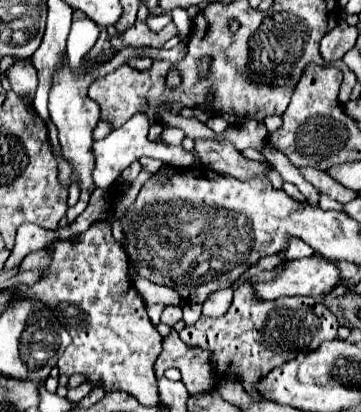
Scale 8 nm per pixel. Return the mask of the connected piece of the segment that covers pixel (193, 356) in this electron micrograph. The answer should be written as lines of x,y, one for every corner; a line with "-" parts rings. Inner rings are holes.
171,329
171,333
163,339
163,351
155,361
155,375
163,377
163,373
169,367
175,367
181,371
189,395
211,391
215,385
211,365
209,365
209,353
199,349
199,355
197,355
191,347
187,347
179,339
175,329

